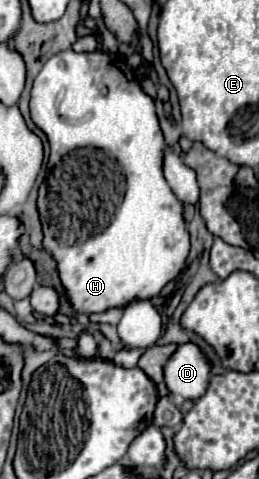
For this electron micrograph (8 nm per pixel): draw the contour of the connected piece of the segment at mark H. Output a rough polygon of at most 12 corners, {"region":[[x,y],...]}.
{"region":[[124,57],[34,79],[36,201],[66,299],[152,299],[190,251]]}

